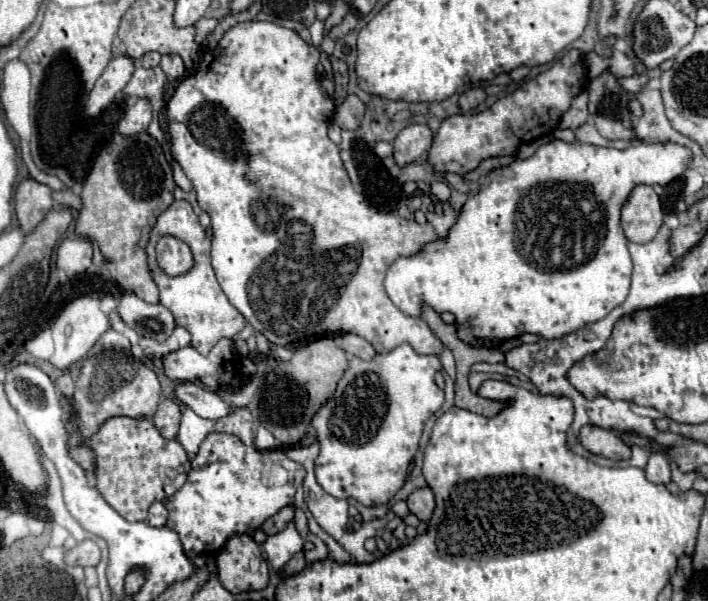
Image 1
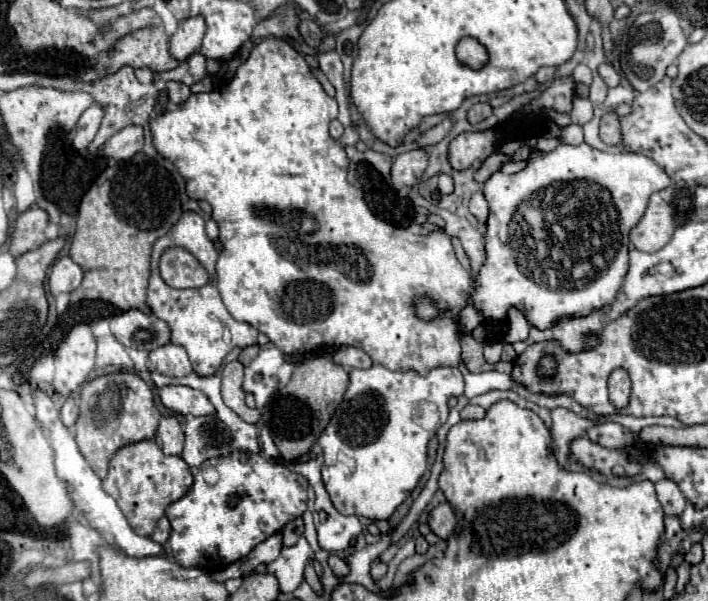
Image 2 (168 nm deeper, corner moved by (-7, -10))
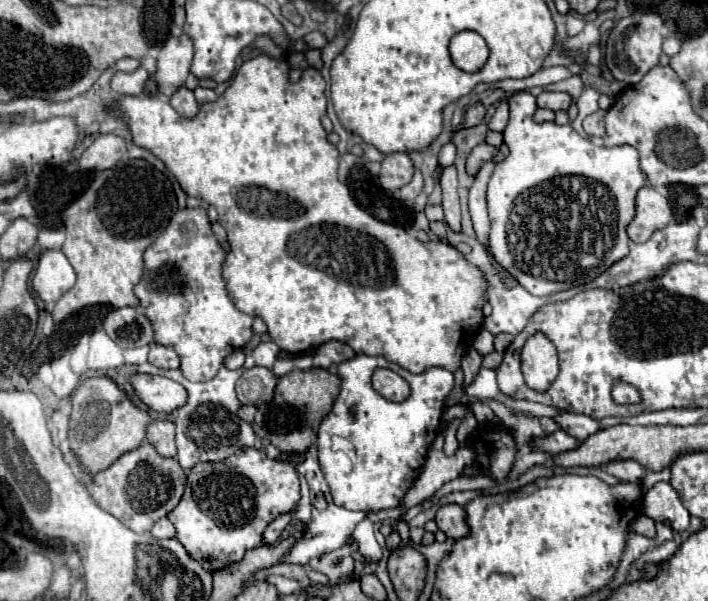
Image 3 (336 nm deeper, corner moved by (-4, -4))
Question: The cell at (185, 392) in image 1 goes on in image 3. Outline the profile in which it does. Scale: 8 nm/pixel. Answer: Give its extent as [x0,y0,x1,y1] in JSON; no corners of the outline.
[130,374,186,412]

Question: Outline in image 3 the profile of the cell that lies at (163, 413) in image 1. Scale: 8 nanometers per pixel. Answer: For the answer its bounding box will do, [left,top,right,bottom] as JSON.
[146,420,176,458]

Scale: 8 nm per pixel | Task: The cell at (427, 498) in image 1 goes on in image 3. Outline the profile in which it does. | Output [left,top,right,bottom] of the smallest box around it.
[436,504,470,540]

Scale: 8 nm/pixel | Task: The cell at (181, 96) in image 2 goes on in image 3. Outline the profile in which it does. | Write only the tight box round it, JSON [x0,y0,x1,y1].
[170,86,198,118]

